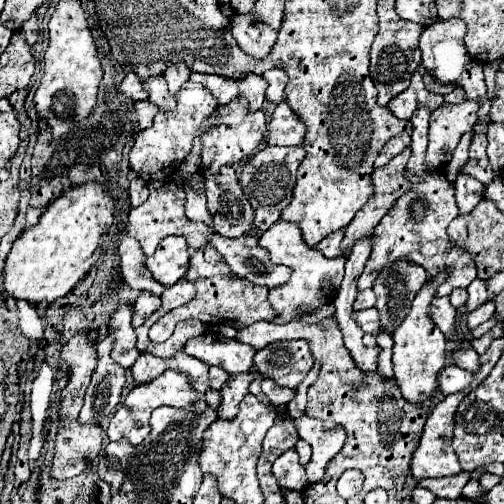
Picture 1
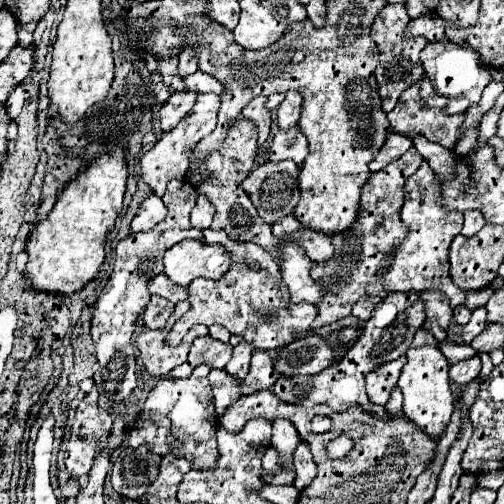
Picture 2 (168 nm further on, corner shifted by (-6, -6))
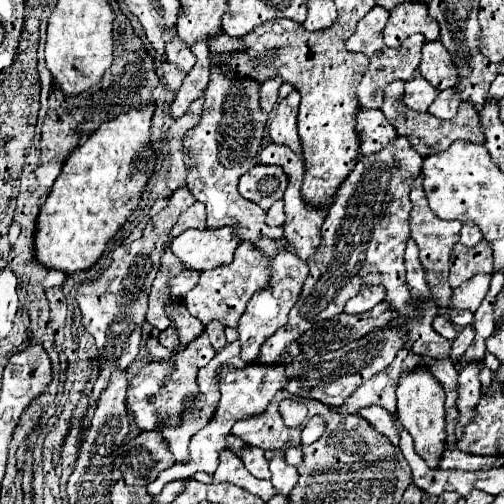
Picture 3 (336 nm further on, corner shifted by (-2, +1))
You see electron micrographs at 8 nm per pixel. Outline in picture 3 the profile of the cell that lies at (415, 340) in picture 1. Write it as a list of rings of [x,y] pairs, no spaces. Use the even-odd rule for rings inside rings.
[[[420,364],[420,368],[412,368],[410,372],[402,372],[398,382],[398,418],[404,428],[414,438],[414,448],[420,458],[426,460],[430,468],[436,468],[444,446],[446,446],[446,430],[444,430],[444,388],[434,380],[430,366]]]

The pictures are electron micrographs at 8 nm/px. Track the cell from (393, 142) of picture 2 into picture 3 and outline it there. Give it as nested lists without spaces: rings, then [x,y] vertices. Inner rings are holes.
[[[364,108],[358,112],[358,134],[362,140],[360,152],[364,156],[380,152],[382,148],[386,148],[386,144],[390,144],[390,140],[398,136],[384,118],[382,110],[364,110]]]

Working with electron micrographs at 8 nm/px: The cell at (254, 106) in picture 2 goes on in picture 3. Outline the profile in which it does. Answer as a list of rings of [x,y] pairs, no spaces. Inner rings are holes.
[[[272,78],[272,80],[266,80],[260,88],[260,108],[262,112],[270,112],[278,100],[278,88],[280,88],[282,80],[280,78]]]

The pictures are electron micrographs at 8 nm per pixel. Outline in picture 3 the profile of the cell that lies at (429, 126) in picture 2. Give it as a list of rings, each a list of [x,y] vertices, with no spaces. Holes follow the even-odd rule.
[[[398,80],[398,82],[392,82],[388,88],[386,88],[386,94],[384,94],[384,104],[382,104],[382,112],[386,116],[386,120],[396,128],[396,132],[400,136],[406,136],[410,140],[410,144],[418,150],[418,154],[422,154],[424,158],[426,156],[432,156],[436,152],[442,152],[446,150],[454,140],[462,138],[462,140],[470,140],[474,144],[482,144],[484,142],[484,134],[478,126],[478,114],[474,110],[474,106],[470,102],[460,102],[460,110],[454,118],[450,120],[440,120],[436,116],[432,116],[430,112],[414,112],[412,108],[406,108],[404,100],[404,82]]]

